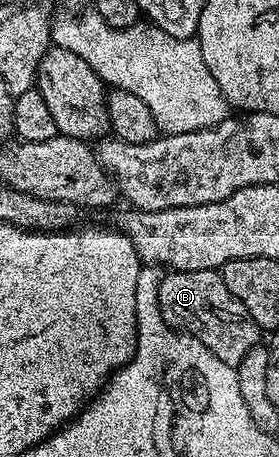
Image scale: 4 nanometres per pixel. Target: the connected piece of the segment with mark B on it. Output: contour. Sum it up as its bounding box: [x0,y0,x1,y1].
[158,269,259,367]

